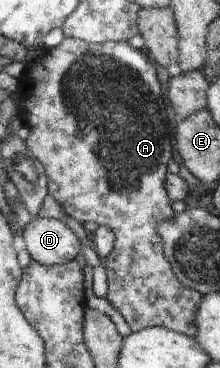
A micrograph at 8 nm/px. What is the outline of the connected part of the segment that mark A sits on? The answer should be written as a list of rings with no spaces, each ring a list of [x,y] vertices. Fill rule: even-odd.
[[[64,37],[64,40],[56,48],[47,49],[45,46],[41,46],[41,49],[38,50],[38,56],[34,60],[25,61],[24,74],[17,78],[18,82],[20,82],[18,89],[20,91],[20,112],[26,114],[25,122],[30,129],[30,134],[28,134],[24,144],[32,152],[32,156],[44,167],[47,176],[48,194],[56,199],[56,202],[66,210],[68,216],[72,216],[72,218],[81,220],[84,223],[86,221],[96,222],[96,224],[107,226],[112,232],[115,232],[115,248],[108,254],[104,264],[108,284],[107,295],[104,298],[122,314],[124,320],[130,326],[131,332],[138,332],[138,330],[148,326],[160,326],[185,334],[190,338],[196,338],[196,308],[198,308],[203,294],[182,286],[176,280],[176,276],[172,272],[172,266],[164,256],[162,238],[156,234],[156,226],[160,222],[172,220],[176,213],[172,210],[172,201],[168,198],[166,186],[164,186],[166,176],[169,174],[167,166],[169,161],[174,159],[175,151],[172,149],[173,130],[169,125],[168,117],[166,117],[166,104],[164,104],[164,96],[162,96],[162,86],[158,81],[156,69],[154,69],[151,59],[145,49],[135,49],[127,42],[108,41],[98,44]]]

